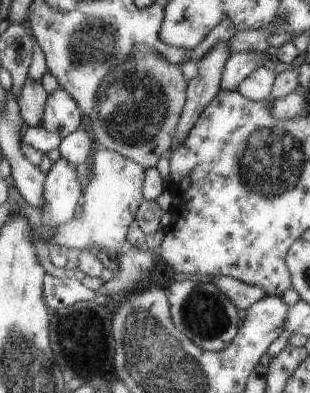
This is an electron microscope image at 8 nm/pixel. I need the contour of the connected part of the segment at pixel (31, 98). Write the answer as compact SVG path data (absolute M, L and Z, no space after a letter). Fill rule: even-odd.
M25 78L23 85L18 91L16 102L21 119L28 127L40 125L47 94L40 81Z

